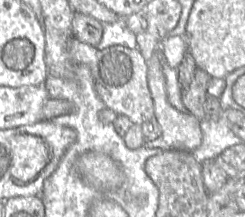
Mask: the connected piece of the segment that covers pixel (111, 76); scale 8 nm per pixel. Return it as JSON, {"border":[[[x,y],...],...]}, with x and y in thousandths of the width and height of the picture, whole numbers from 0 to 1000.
{"border":[[[294,166],[278,189],[278,253],[306,300],[351,300],[371,327],[384,406],[429,498],[527,544],[543,576],[580,576],[629,530],[629,475],[600,369],[596,286],[563,226],[461,207],[420,230],[367,212]]]}

